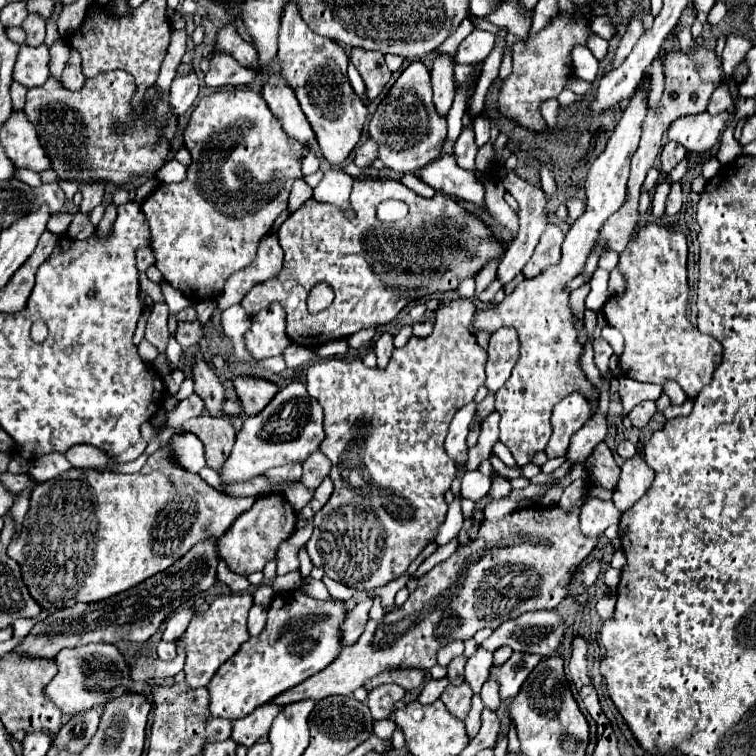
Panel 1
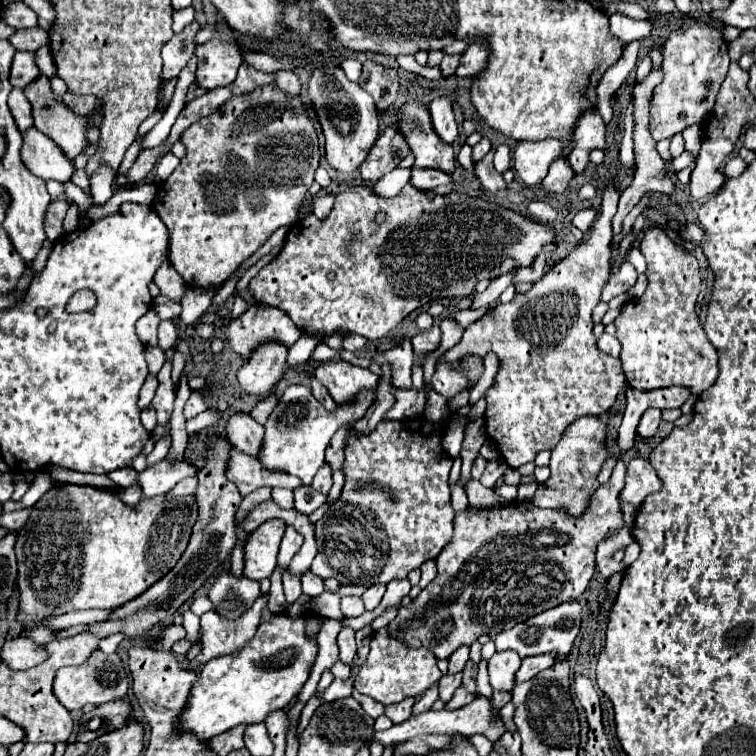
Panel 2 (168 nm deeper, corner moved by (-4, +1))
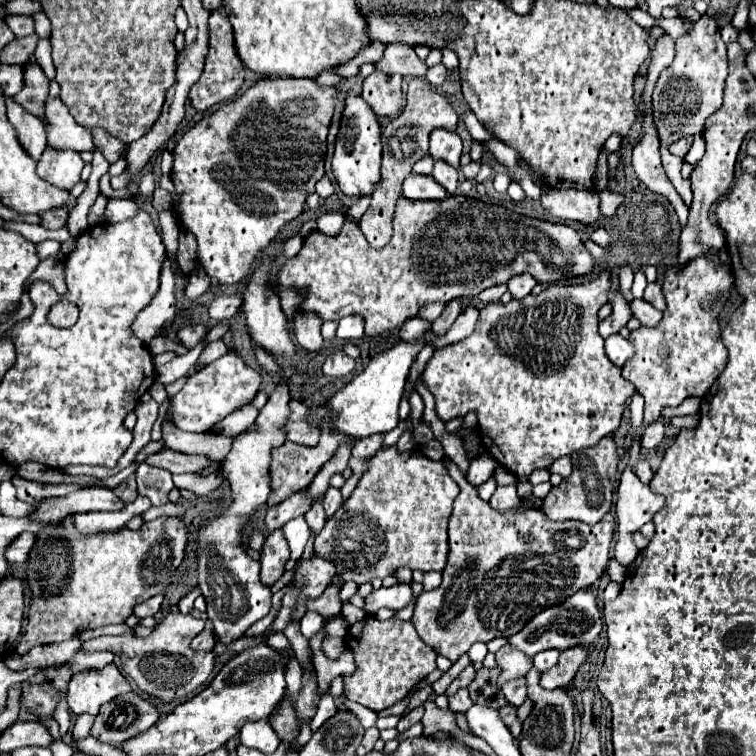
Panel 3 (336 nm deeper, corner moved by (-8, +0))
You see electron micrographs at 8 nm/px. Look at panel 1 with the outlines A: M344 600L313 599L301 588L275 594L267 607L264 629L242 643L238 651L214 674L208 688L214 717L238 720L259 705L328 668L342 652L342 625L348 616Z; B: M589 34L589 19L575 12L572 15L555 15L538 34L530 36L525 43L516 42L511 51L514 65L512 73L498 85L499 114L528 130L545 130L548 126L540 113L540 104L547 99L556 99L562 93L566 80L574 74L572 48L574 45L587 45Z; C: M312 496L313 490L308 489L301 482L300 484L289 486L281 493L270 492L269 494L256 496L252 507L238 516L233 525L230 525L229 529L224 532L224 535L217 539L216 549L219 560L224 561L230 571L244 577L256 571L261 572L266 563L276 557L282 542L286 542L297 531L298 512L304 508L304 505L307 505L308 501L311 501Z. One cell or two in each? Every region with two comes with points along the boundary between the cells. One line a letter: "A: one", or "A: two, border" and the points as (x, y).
A: one
B: one
C: two, border (282, 491), (285, 499), (297, 513)

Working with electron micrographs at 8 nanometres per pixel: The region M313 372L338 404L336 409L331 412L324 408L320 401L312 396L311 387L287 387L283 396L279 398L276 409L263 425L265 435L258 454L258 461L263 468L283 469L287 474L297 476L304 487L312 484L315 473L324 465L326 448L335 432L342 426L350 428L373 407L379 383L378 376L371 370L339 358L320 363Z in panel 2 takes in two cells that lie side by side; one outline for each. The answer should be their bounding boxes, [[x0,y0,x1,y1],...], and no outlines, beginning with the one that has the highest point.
[[313,358,379,405],[258,385,377,487]]

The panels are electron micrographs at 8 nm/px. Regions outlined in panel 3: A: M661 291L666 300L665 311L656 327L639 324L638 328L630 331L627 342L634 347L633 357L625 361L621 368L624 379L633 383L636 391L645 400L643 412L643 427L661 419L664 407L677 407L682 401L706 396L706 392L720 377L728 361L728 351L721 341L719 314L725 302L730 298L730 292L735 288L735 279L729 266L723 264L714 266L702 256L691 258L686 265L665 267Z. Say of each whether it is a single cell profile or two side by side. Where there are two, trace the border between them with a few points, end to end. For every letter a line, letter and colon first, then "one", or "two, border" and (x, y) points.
A: one

